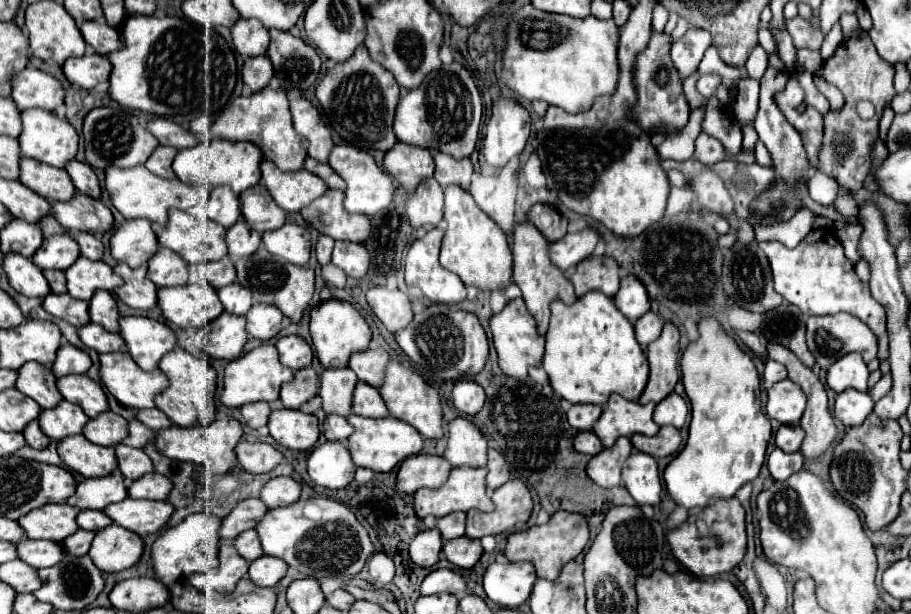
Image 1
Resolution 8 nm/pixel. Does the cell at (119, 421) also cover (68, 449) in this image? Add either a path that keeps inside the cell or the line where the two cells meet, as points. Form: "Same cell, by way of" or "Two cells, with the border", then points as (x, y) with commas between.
Two cells, with the border (83, 433), (83, 436), (85, 436), (85, 438), (87, 438), (89, 442), (93, 442), (93, 444), (98, 444), (99, 446), (114, 447)

